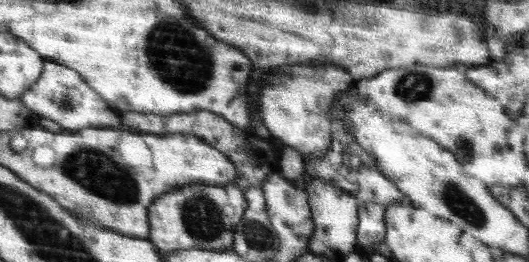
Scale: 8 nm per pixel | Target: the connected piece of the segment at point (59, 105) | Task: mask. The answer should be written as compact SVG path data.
M55 61L45 62L45 68L38 82L19 100L22 100L33 112L53 122L59 122L63 128L79 130L85 126L119 126L119 118L107 106L107 101L91 90L91 87L76 70Z

